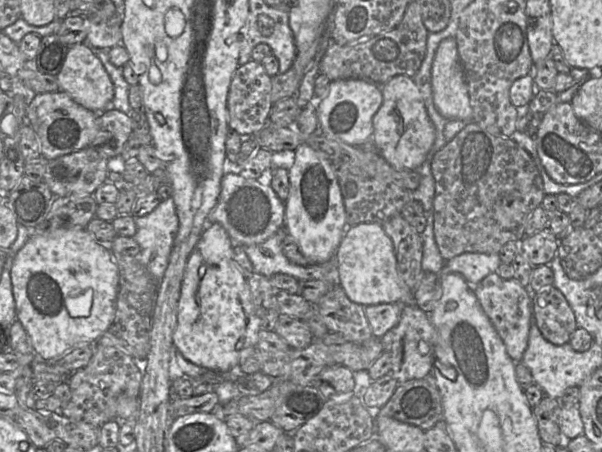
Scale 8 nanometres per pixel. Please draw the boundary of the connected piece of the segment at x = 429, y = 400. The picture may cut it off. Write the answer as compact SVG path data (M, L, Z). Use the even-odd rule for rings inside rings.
M432 373L399 383L378 416L414 425L424 432L443 419L441 396Z

